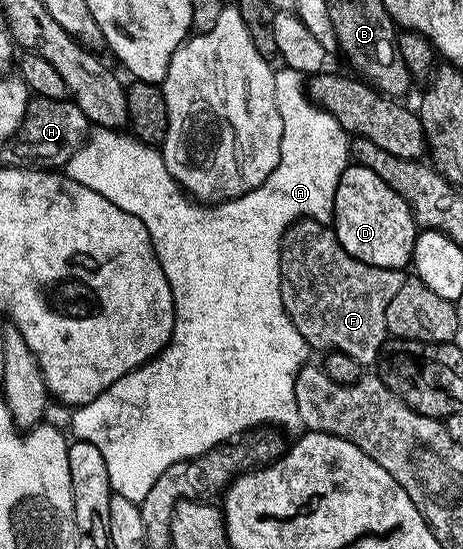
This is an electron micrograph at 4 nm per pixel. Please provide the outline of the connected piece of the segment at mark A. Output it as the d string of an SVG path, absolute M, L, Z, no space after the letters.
M287 68L275 71L274 96L278 104L278 116L282 116L282 152L278 160L278 168L274 168L274 172L270 172L268 179L258 188L246 192L241 198L232 199L231 202L205 204L190 200L189 195L185 194L183 188L174 180L174 176L170 176L164 163L163 153L157 147L149 146L147 142L139 141L127 133L124 135L124 132L120 130L93 129L88 135L87 142L80 145L78 152L74 152L74 156L70 156L66 167L67 177L73 178L78 184L82 184L102 196L106 196L106 200L110 200L110 204L118 204L118 208L122 208L122 212L130 212L134 216L138 216L138 220L142 220L142 224L146 224L146 232L150 232L150 240L154 252L158 256L158 264L162 264L162 272L166 272L166 280L170 284L168 294L174 300L174 306L170 309L170 318L174 322L172 341L165 346L161 354L157 354L149 362L143 362L139 368L131 370L126 376L114 380L114 384L110 384L110 388L106 388L106 392L102 392L96 398L91 398L85 406L77 406L71 411L73 434L71 437L81 442L94 444L94 448L98 448L98 452L102 452L102 460L106 460L106 472L112 485L112 492L126 500L140 503L146 496L146 492L150 492L154 480L158 480L158 476L162 472L166 472L166 468L170 468L170 464L178 464L187 458L196 458L210 448L231 443L237 436L243 435L255 427L275 424L285 431L287 431L286 429L296 431L301 429L298 404L294 400L294 384L300 367L309 361L310 347L304 341L302 332L298 332L298 328L294 328L294 324L282 304L280 241L288 231L288 227L300 218L312 218L315 222L325 224L331 223L334 192L338 188L338 180L342 176L342 172L350 165L350 135L338 124L338 120L334 120L334 116L330 116L328 110L312 103L305 86L305 75L298 71Z

